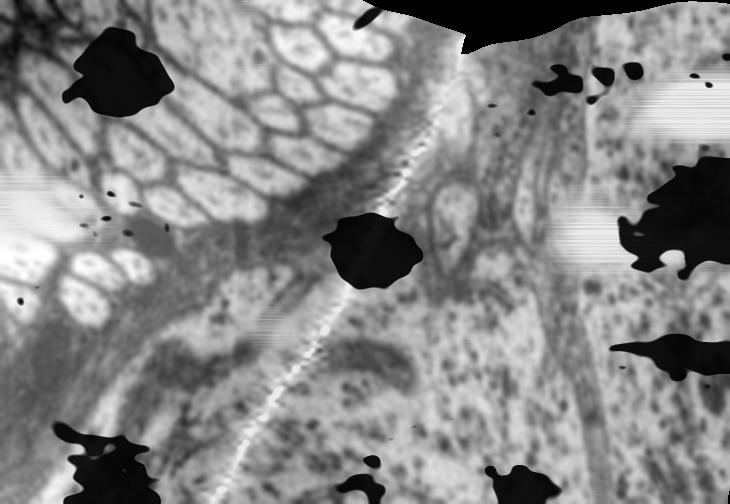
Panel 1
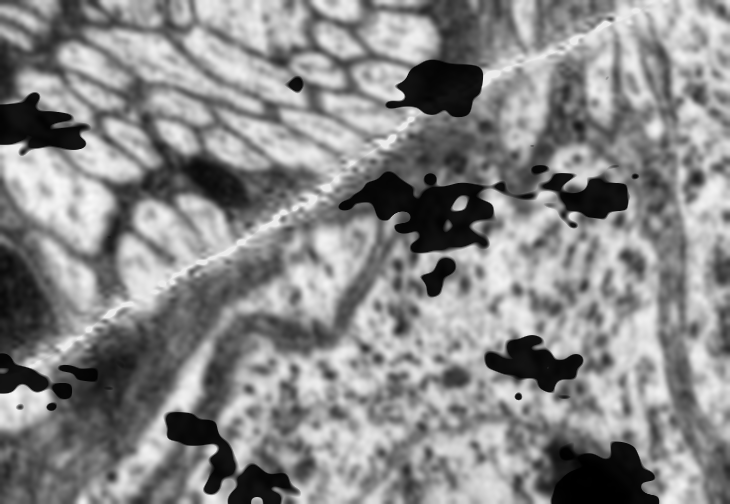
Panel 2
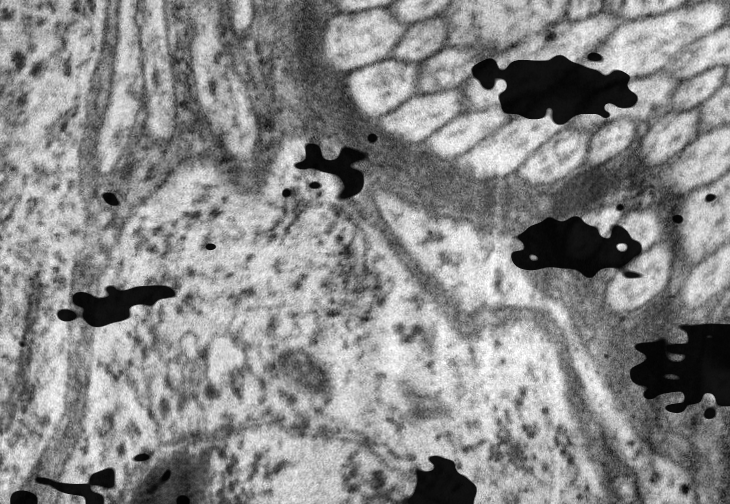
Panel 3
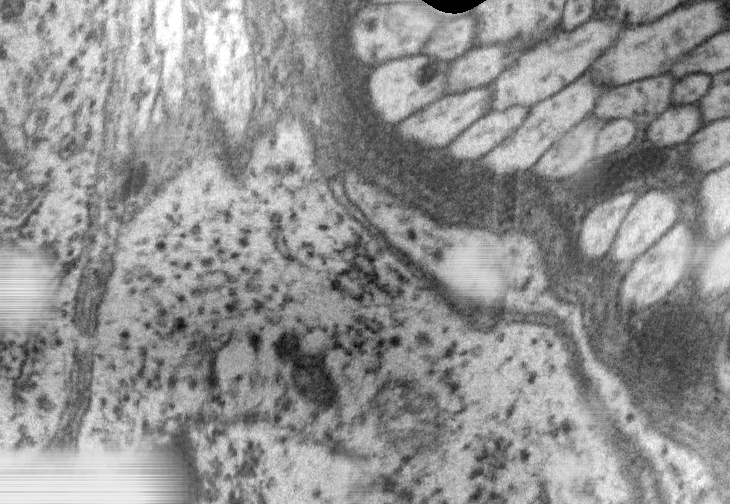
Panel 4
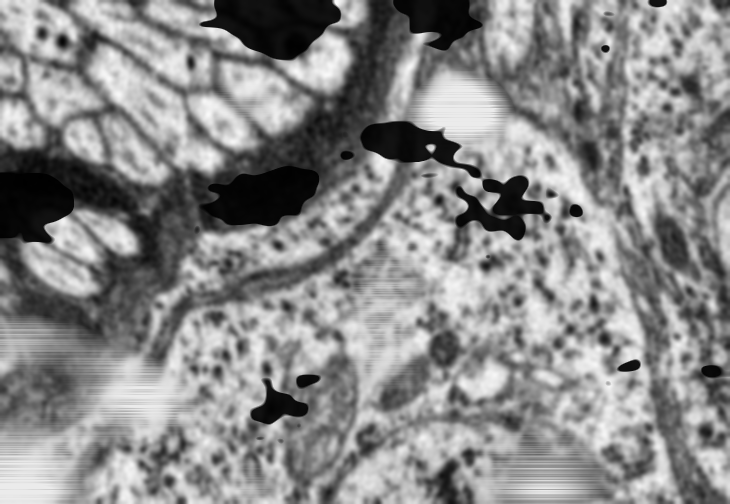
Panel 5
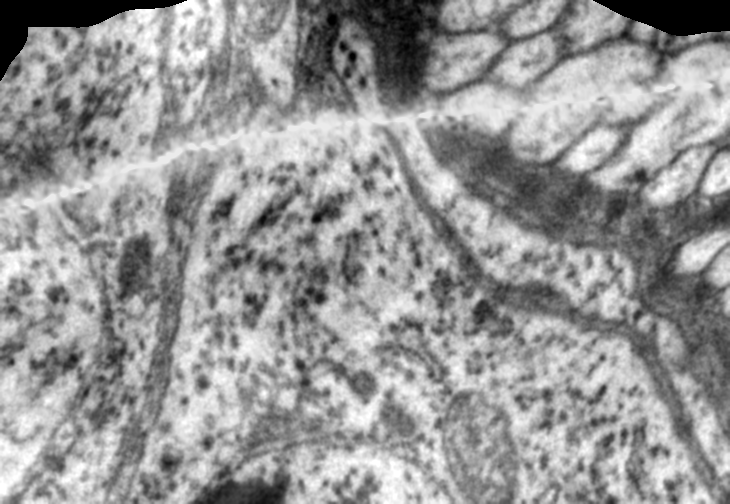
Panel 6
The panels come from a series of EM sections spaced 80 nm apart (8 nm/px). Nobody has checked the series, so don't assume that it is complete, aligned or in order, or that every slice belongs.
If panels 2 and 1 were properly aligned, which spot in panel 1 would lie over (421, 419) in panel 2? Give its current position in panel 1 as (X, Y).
(316, 472)

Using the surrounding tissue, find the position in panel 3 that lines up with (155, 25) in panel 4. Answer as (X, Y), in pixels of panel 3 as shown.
(143, 24)

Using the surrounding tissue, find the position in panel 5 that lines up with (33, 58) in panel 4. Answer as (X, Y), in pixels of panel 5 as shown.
(710, 52)

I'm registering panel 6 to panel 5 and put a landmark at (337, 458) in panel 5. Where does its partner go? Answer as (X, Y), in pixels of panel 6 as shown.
(452, 484)

